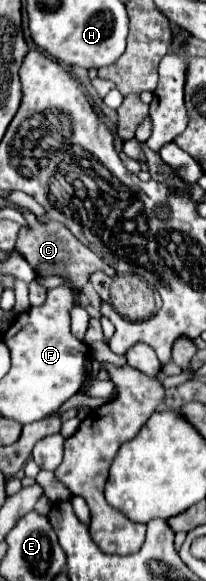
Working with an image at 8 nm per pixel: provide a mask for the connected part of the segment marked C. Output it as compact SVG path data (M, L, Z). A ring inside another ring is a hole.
M22 212L24 218L28 220L30 228L22 228L18 232L18 242L16 242L16 248L22 252L22 256L28 260L28 264L36 270L38 276L64 276L68 280L74 282L74 286L80 290L92 272L96 270L104 270L107 275L114 276L116 271L111 266L106 266L102 262L100 256L96 256L92 250L88 250L84 244L80 244L80 240L76 240L72 236L72 232L68 232L68 228L64 224L58 224L58 222L48 222L48 224L42 224L38 222L38 218L32 214L32 212Z

